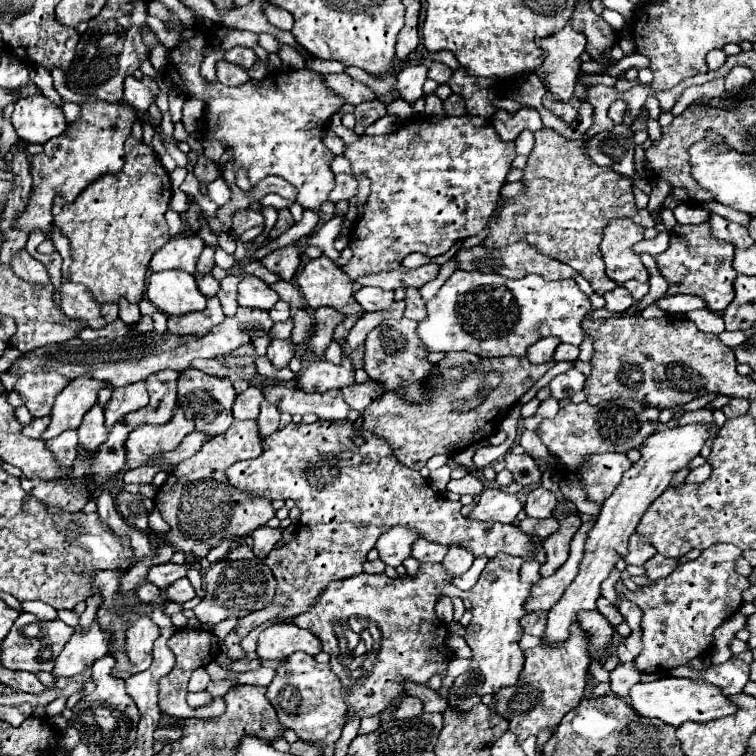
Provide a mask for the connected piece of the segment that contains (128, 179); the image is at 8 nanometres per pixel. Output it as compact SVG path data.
M129 137L125 141L125 167L117 175L103 175L91 183L75 203L55 199L53 225L69 237L71 267L69 281L83 283L91 291L97 305L117 303L125 297L129 303L139 303L145 293L149 261L171 235L165 221L165 211L171 201L171 179L161 161L143 141Z

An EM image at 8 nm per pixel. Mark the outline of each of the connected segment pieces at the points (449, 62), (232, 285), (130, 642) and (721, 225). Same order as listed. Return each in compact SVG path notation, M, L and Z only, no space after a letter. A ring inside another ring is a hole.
M443 50L437 53L429 53L426 51L425 58L431 59L432 61L441 62L450 67L453 71L460 67L456 57L450 51Z
M227 275L223 281L221 281L221 291L217 293L221 305L223 305L223 313L227 317L233 317L233 313L237 311L237 283L239 283L239 277L235 275Z
M143 615L127 629L125 635L127 635L125 653L129 655L127 659L133 665L133 669L129 669L129 671L115 671L113 669L113 675L121 677L121 679L127 679L133 673L145 671L151 665L151 659L153 659L151 647L153 647L153 641L159 637L159 627L151 621L149 615Z
M711 213L711 233L715 239L721 239L721 241L727 241L731 245L735 245L735 249L749 249L755 241L749 237L747 229L737 225L737 223L731 223L715 213Z

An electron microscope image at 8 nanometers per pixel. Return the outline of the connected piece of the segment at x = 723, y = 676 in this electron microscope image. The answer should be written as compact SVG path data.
M729 659L721 665L711 665L705 671L697 673L689 667L677 667L673 671L669 671L675 677L691 677L691 679L701 679L701 681L709 681L717 687L721 687L721 691L725 695L735 695L741 693L745 683L749 681L749 665L745 661L739 659Z

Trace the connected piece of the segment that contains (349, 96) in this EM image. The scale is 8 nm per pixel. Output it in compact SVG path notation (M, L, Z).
M347 73L325 75L325 83L327 83L333 91L339 91L339 95L341 95L347 103L351 103L351 105L359 105L359 103L377 99L377 95L375 95L373 89L369 89L367 85L351 79Z

